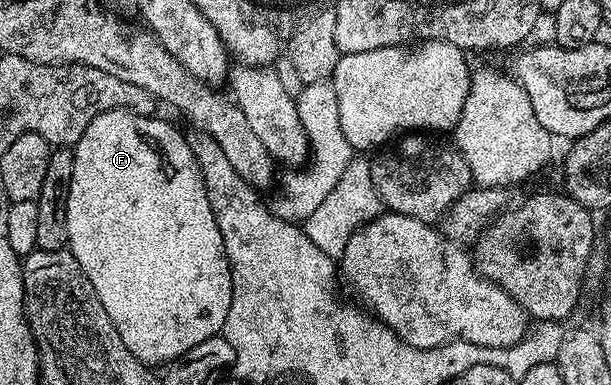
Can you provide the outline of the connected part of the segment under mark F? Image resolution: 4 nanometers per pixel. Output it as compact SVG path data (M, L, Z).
M127 108L96 114L96 118L88 122L88 130L84 130L78 143L73 145L74 169L68 190L68 250L76 262L80 262L80 270L84 270L88 282L92 282L96 298L100 298L104 310L108 310L108 318L112 318L112 326L116 326L124 346L128 346L135 358L147 366L169 365L170 361L178 360L188 350L192 350L192 346L200 346L200 342L219 335L226 327L228 306L232 306L230 263L224 250L224 238L220 238L220 226L216 226L216 218L208 202L208 190L204 186L200 166L192 154L189 139L185 135L182 137L168 121L158 119L157 115L141 116L129 112Z

